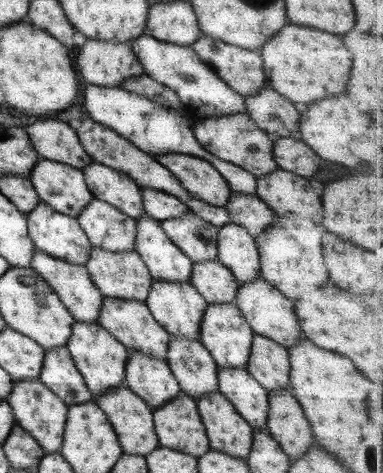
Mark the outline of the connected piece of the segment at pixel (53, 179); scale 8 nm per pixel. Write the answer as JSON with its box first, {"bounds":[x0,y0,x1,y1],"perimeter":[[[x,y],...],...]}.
{"bounds":[29,158,94,218],"perimeter":[[[40,158],[35,163],[33,170],[31,170],[29,182],[31,182],[41,202],[54,209],[57,213],[72,218],[76,218],[94,198],[85,185],[81,170],[74,169],[69,165],[59,164],[56,161],[47,161]]]}

